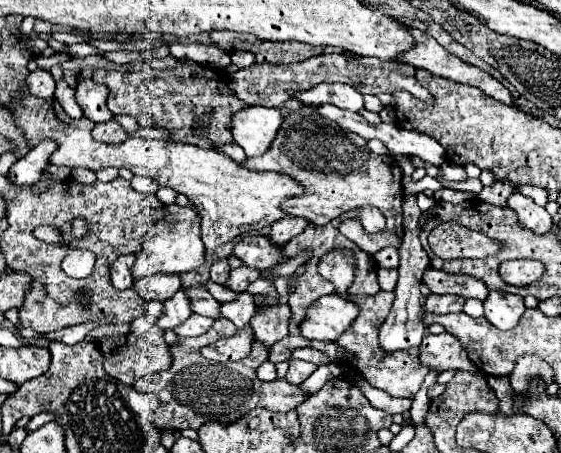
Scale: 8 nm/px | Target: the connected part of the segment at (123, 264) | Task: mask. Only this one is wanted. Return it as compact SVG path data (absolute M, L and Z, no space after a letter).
M133 254L121 256L121 258L117 258L117 262L113 262L113 266L111 266L111 282L113 282L115 288L125 290L125 288L133 286L133 276L131 276L133 262L135 262Z

